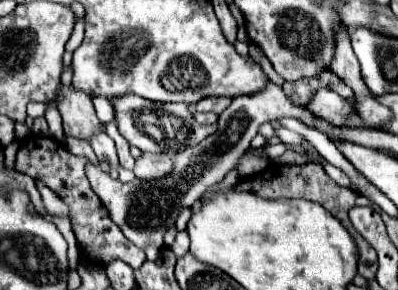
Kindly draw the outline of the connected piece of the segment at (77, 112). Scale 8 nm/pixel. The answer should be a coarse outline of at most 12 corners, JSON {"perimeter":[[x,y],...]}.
{"perimeter":[[73,85],[55,101],[67,135],[85,139],[101,127],[93,101]]}

